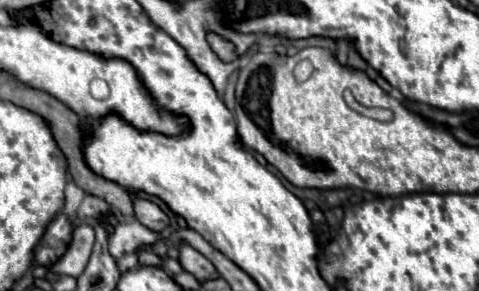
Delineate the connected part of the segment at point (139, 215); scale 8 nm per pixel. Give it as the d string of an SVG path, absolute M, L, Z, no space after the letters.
M135 198L133 200L133 208L135 208L135 218L139 224L147 226L153 232L163 232L169 228L169 218L167 214L153 202L143 200L143 198Z

